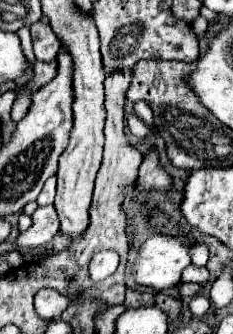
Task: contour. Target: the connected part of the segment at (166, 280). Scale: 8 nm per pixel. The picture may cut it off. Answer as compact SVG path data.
M150 236L138 252L134 266L136 284L160 292L178 286L184 268L190 264L192 248L194 242L186 236Z

